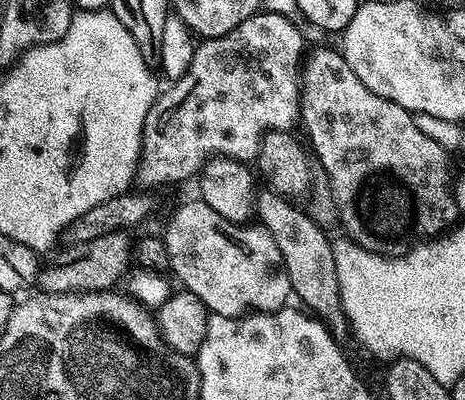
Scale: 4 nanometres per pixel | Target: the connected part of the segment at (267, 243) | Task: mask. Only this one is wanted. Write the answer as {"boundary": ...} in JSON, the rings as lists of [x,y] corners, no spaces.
{"boundary":[[[201,200],[186,202],[174,214],[164,233],[172,274],[206,305],[211,315],[237,318],[251,312],[281,310],[292,298],[290,277],[276,240],[261,224],[243,224],[225,218]]]}

